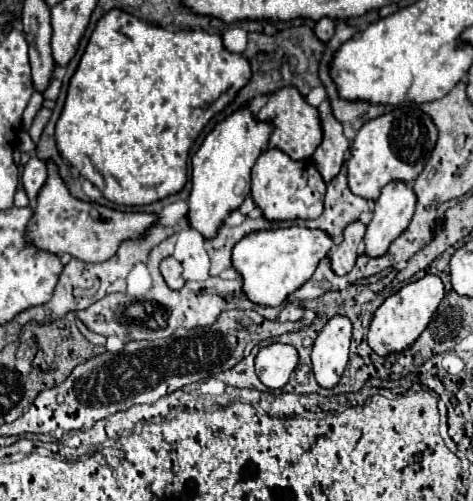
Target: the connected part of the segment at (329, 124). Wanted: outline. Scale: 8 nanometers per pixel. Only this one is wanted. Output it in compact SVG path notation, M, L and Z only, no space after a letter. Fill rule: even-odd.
M324 100L320 104L318 116L320 116L320 126L322 126L324 138L322 138L322 144L316 148L312 158L316 162L318 172L322 174L324 182L328 184L340 172L340 168L344 164L344 154L350 148L350 140L344 136L342 124L336 122L336 118L332 118L328 100Z

